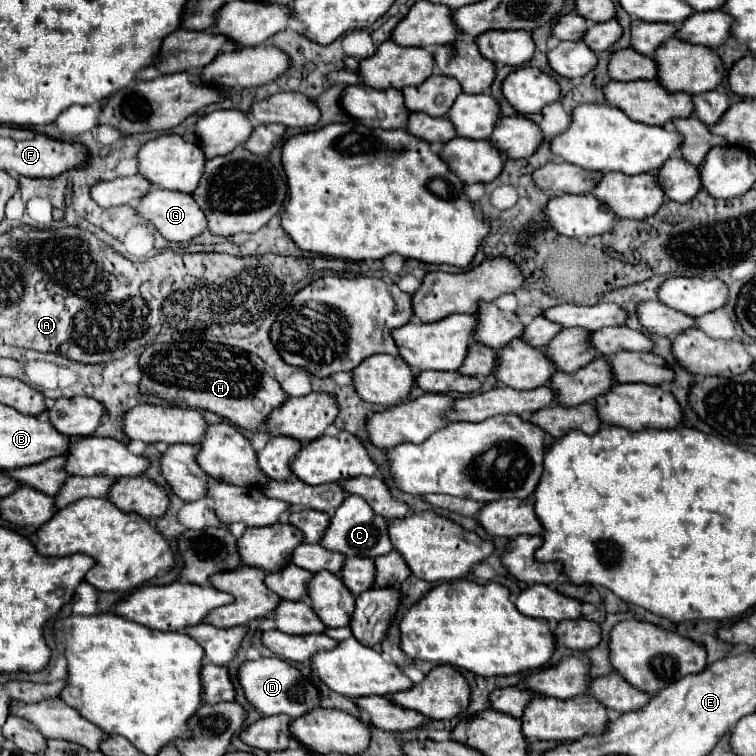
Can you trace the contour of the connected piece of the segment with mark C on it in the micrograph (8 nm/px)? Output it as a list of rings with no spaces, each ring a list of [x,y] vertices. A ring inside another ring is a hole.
[[[352,494],[342,502],[342,506],[332,516],[330,526],[320,544],[328,550],[348,554],[348,558],[354,558],[354,556],[378,558],[378,556],[384,556],[394,550],[394,546],[388,538],[388,520],[380,518],[378,514],[372,514],[372,508],[368,506],[368,502],[364,502],[364,498],[356,498]]]

